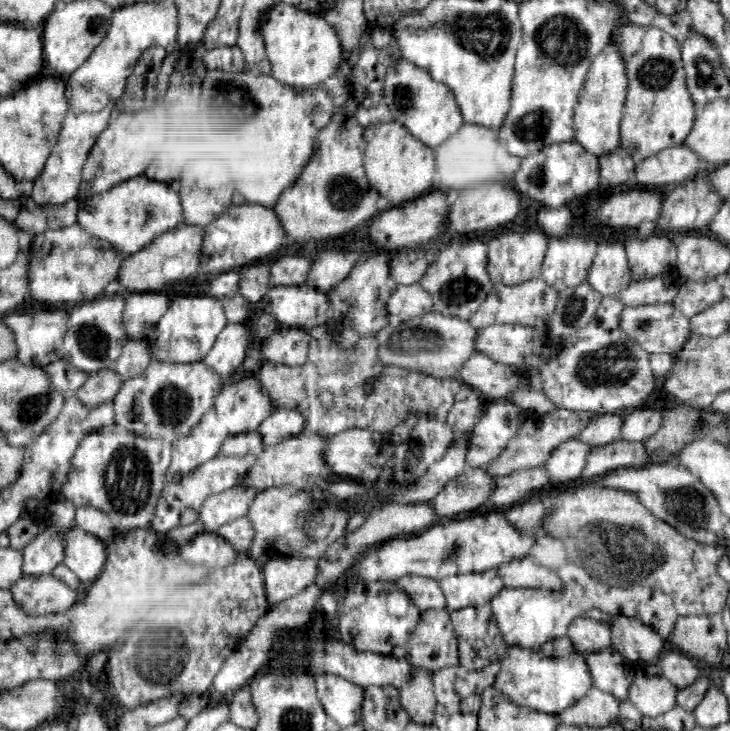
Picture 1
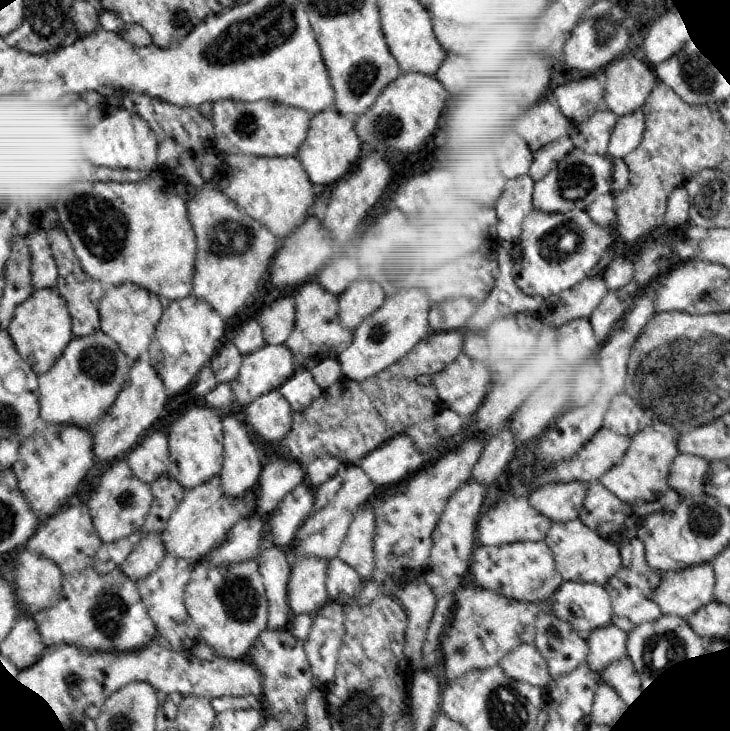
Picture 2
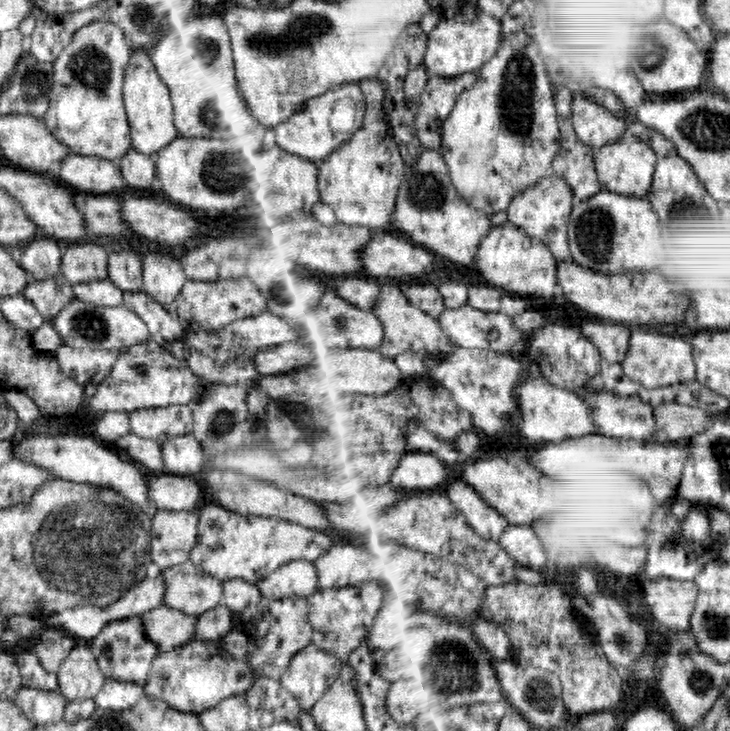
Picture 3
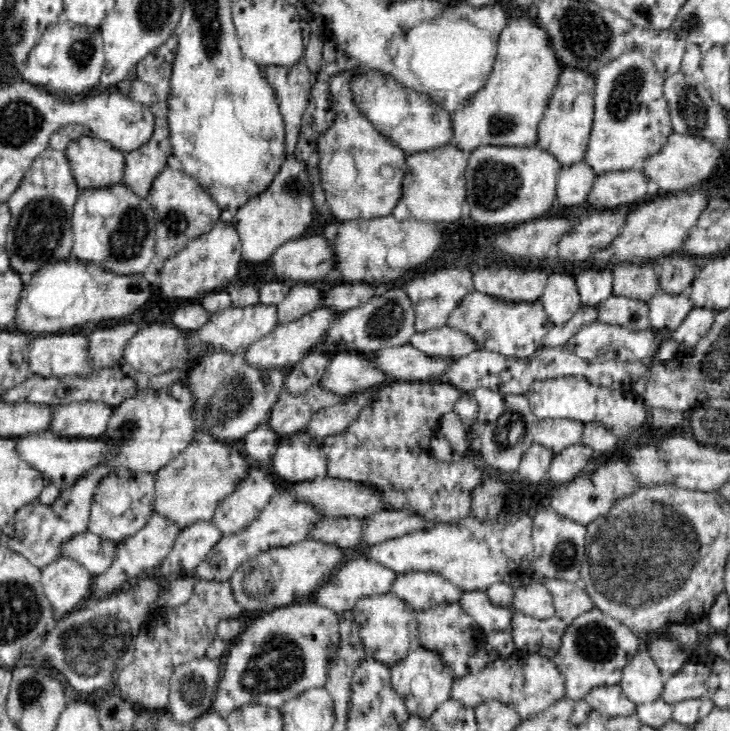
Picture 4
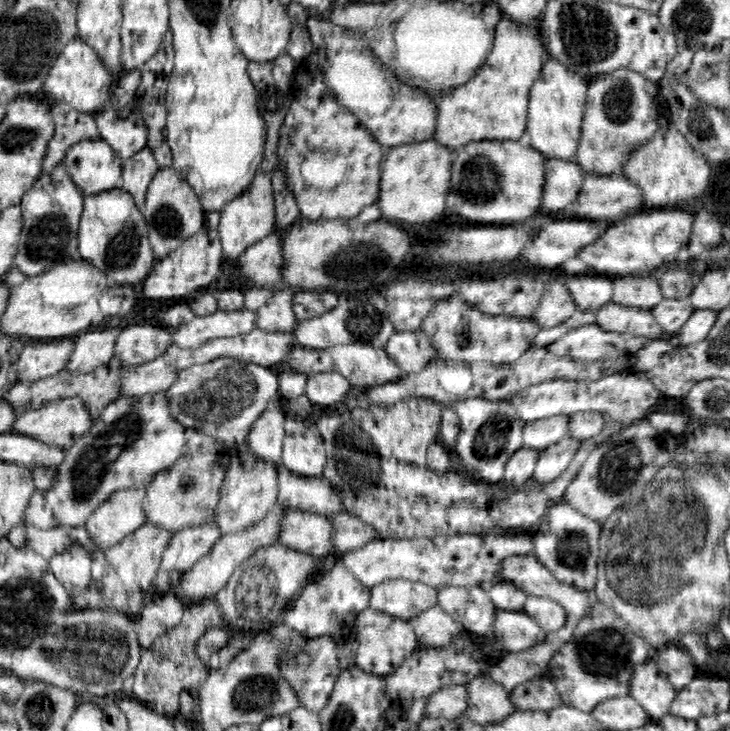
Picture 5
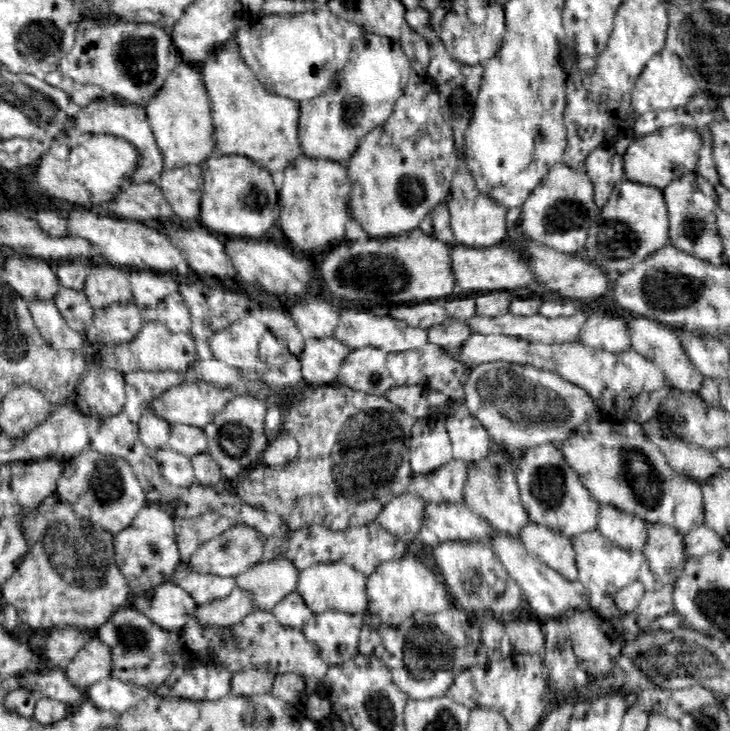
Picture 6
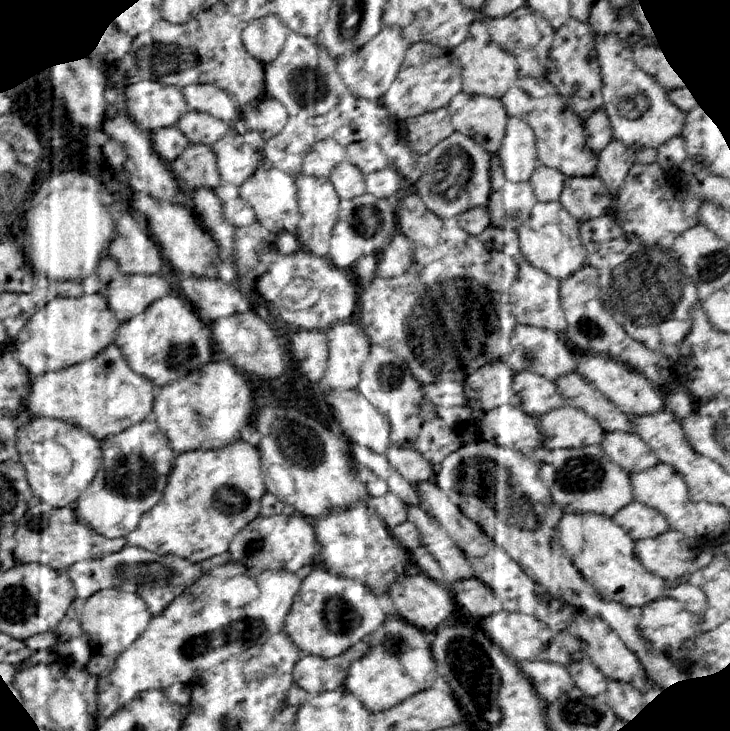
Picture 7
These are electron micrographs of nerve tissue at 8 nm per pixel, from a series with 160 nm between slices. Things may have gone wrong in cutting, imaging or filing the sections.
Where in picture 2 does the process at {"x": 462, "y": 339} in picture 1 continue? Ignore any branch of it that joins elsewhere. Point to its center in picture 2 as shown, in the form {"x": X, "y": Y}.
{"x": 382, "y": 338}

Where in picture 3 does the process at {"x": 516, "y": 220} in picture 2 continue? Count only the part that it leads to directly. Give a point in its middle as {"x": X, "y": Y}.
{"x": 160, "y": 324}

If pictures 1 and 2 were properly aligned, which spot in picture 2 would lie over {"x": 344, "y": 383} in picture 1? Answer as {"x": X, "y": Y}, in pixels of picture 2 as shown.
{"x": 357, "y": 392}

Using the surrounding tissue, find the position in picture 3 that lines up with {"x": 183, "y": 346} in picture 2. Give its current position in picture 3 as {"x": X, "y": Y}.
{"x": 508, "y": 257}

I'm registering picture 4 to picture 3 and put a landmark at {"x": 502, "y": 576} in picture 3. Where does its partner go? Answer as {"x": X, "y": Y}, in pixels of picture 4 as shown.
{"x": 231, "y": 567}

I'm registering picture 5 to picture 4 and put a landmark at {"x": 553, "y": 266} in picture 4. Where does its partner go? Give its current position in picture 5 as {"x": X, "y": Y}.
{"x": 552, "y": 265}

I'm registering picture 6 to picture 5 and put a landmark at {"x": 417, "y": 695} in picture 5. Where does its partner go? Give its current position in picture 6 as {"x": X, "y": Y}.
{"x": 306, "y": 684}

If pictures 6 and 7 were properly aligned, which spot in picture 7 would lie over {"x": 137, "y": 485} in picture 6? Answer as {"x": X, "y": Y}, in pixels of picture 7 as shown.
{"x": 366, "y": 111}

